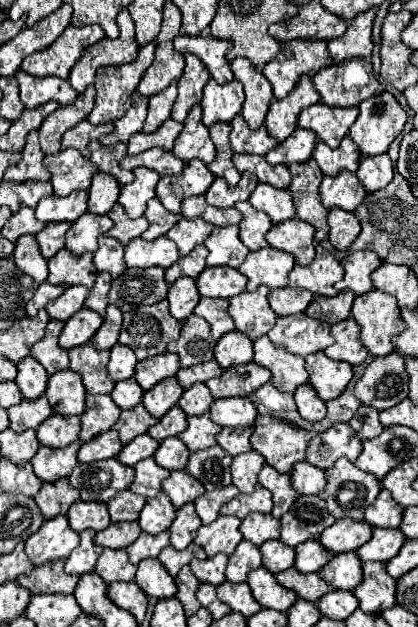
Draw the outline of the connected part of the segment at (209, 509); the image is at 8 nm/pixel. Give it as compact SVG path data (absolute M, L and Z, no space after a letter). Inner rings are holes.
M231 484L231 486L217 488L213 492L205 492L203 496L199 496L195 500L195 508L197 508L197 514L203 520L203 524L213 522L219 516L221 506L227 504L231 498L235 498L235 494L239 494L239 490Z

